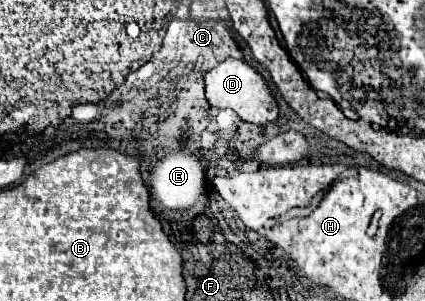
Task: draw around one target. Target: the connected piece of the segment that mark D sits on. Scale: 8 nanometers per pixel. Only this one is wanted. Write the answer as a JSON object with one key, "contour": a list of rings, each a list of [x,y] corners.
{"contour":[[[224,59],[214,69],[206,71],[206,99],[210,105],[216,107],[228,107],[232,109],[242,121],[264,125],[268,121],[274,121],[278,117],[278,105],[274,95],[270,93],[266,81],[260,77],[256,69],[252,69],[246,61],[240,59]]]}

